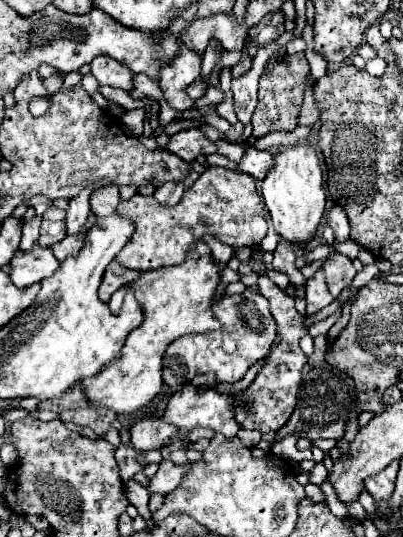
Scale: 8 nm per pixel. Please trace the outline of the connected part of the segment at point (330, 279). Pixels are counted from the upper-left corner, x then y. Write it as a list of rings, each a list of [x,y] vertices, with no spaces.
[[[331,254],[329,262],[323,264],[323,270],[325,270],[327,286],[329,286],[329,292],[333,294],[333,298],[337,298],[337,294],[341,294],[341,290],[345,290],[357,274],[351,260],[343,254]]]

